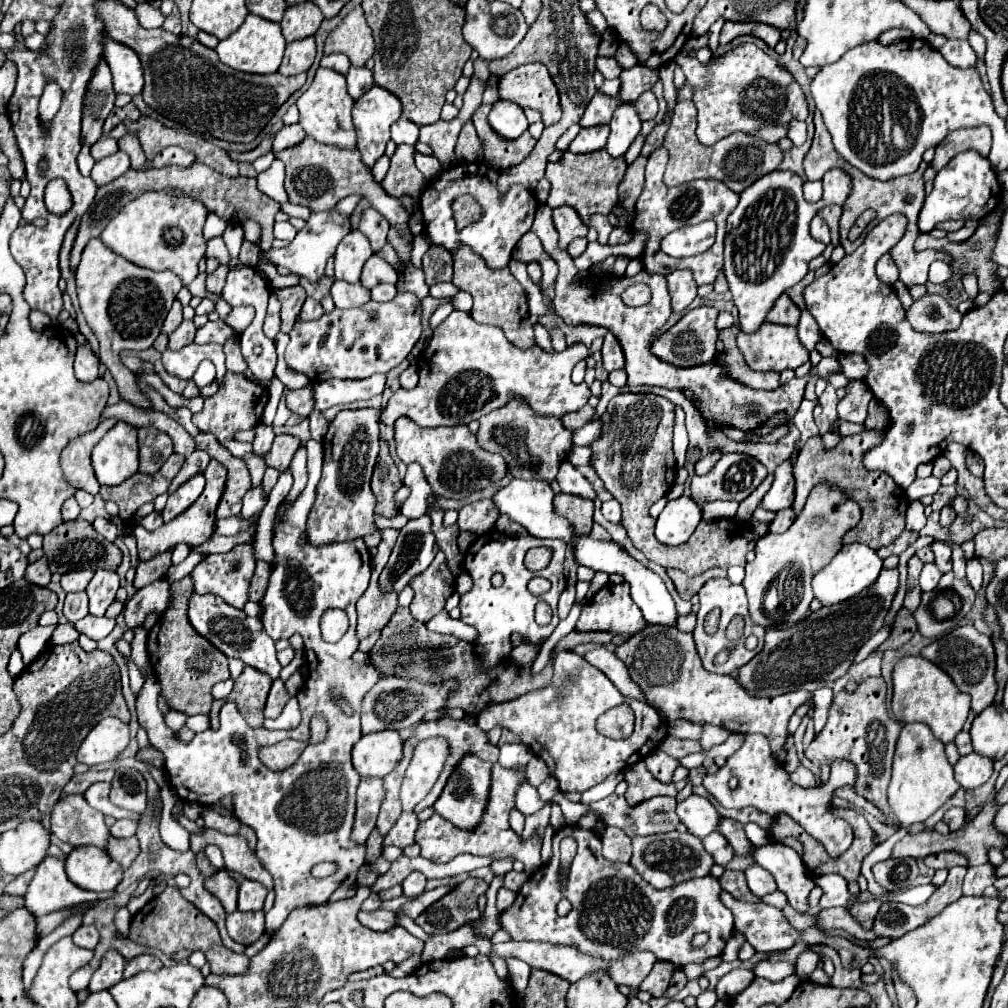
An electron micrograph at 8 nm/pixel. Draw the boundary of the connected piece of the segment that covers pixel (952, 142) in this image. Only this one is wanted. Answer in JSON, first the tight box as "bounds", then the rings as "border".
{"bounds":[931,126,991,170],"border":[[[977,126],[977,128],[961,128],[953,130],[937,148],[935,148],[935,158],[931,162],[933,170],[941,170],[953,156],[965,152],[965,150],[975,150],[981,156],[987,156],[991,148],[991,128],[989,126]]]}

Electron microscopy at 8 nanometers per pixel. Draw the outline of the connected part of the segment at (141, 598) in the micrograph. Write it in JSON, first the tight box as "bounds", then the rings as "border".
{"bounds":[124,580,169,628],"border":[[[157,580],[137,590],[137,594],[129,600],[124,609],[125,622],[129,628],[133,628],[137,624],[143,624],[149,612],[161,614],[165,612],[167,606],[169,606],[169,582]]]}

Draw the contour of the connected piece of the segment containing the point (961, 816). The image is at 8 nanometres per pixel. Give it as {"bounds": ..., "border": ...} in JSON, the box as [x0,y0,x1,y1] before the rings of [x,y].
{"bounds":[943,808,965,830],"border":[[[949,808],[943,816],[943,822],[949,824],[951,830],[959,830],[963,826],[963,820],[965,820],[965,810],[963,808]]]}

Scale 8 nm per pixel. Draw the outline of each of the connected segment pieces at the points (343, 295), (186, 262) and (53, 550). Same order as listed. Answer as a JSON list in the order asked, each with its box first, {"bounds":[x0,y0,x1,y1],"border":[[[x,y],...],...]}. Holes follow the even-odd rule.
[{"bounds":[331,280,371,308],"border":[[[335,280],[331,288],[331,296],[337,308],[357,308],[371,300],[369,290],[363,288],[361,284],[349,284],[349,282],[339,282],[339,280]]]},{"bounds":[101,192,207,286],"border":[[[145,192],[129,202],[101,232],[101,240],[125,260],[151,268],[173,270],[187,286],[197,276],[197,264],[205,256],[205,238],[201,234],[207,210],[199,200],[185,198],[175,192]],[[133,218],[135,222],[129,222]]]},{"bounds":[43,520,121,574],"border":[[[71,520],[53,528],[53,532],[49,532],[43,540],[43,552],[45,552],[45,558],[49,560],[49,568],[53,574],[69,574],[83,568],[85,570],[95,570],[95,568],[115,570],[121,562],[119,548],[113,542],[101,538],[97,530],[93,528],[93,524],[87,520]]]}]

